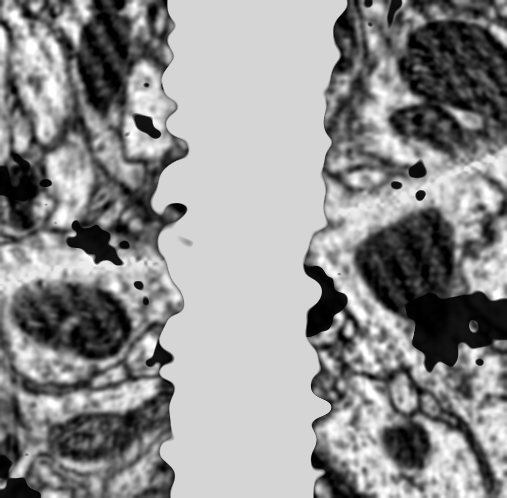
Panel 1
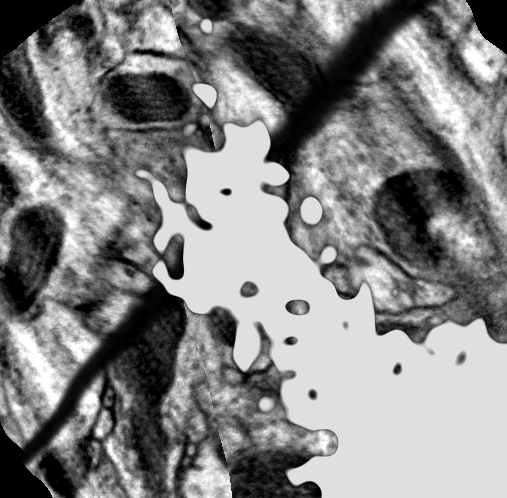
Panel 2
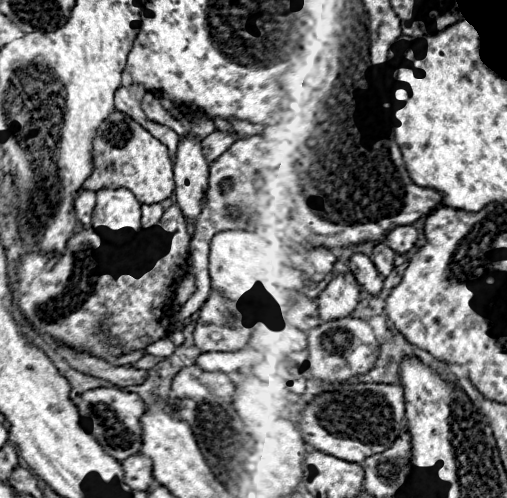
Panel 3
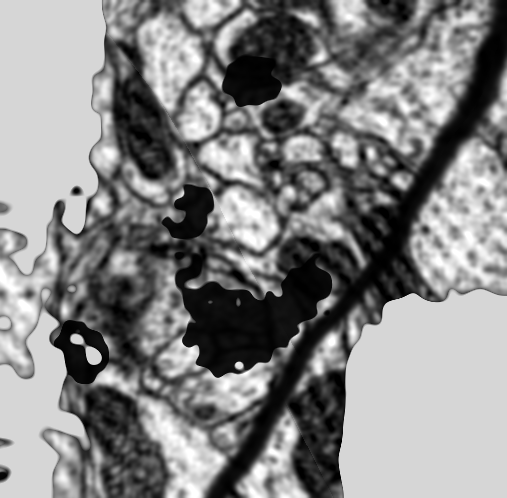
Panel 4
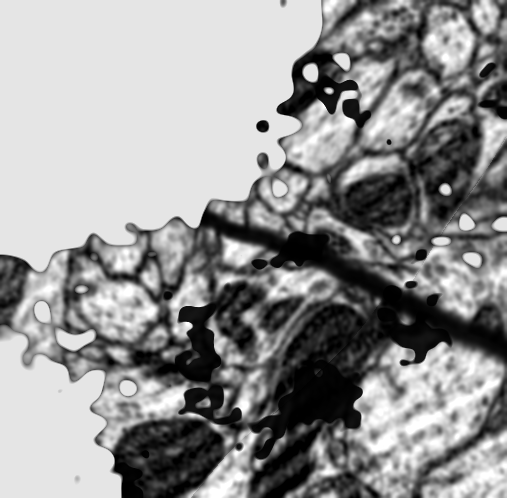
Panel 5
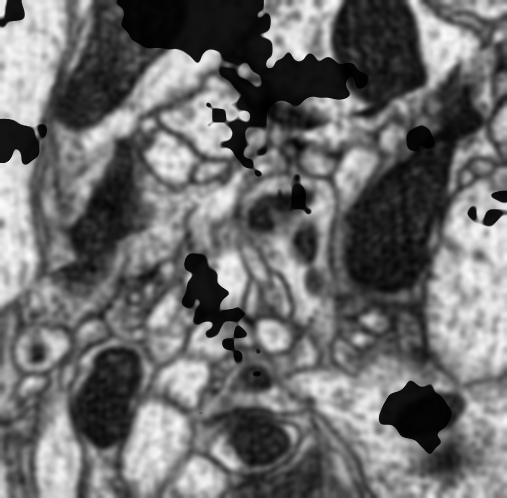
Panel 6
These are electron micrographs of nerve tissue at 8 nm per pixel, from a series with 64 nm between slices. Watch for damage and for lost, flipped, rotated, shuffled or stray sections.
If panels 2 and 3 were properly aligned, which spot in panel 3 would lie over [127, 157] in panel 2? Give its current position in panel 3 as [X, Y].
[379, 353]

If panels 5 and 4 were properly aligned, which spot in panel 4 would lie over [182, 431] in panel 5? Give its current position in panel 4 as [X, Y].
[322, 389]

